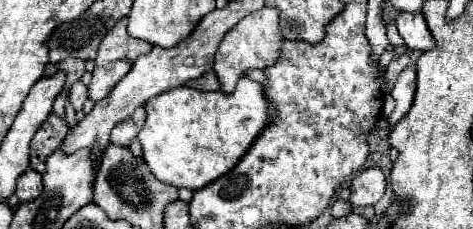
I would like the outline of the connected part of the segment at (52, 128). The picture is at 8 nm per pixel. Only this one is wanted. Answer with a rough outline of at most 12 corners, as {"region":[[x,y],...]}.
{"region":[[51,113],[31,141],[31,167],[45,161],[67,135],[67,121]]}

